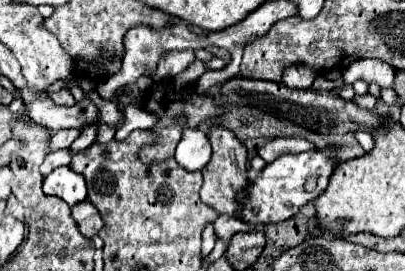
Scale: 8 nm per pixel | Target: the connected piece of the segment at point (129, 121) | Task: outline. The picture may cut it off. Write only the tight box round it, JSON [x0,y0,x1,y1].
[115,105,159,140]

